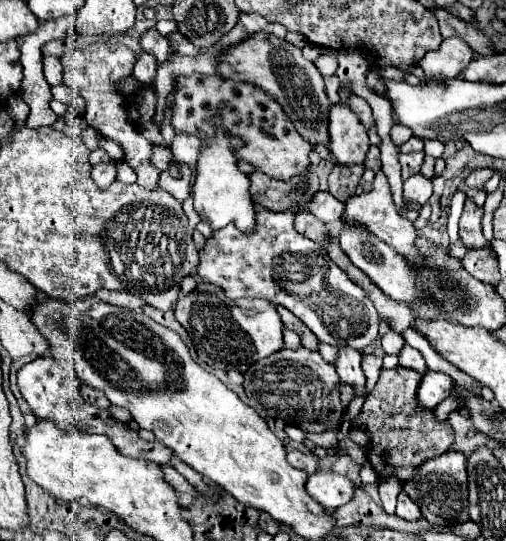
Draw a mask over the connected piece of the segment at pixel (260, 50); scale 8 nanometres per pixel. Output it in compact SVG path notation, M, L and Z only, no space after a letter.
M256 34L242 42L242 46L234 46L234 50L228 50L228 54L220 58L218 74L222 74L224 78L248 80L262 86L262 90L266 90L270 96L278 100L278 104L284 108L288 118L292 118L296 130L302 134L306 142L310 142L312 146L316 144L328 146L330 100L324 92L324 78L312 62L304 60L300 48L272 34Z

